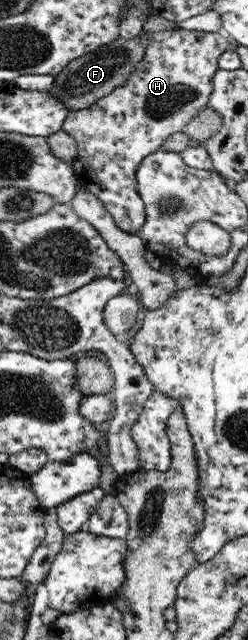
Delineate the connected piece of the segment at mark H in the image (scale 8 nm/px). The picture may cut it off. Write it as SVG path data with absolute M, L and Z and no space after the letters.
M176 28L162 32L142 32L148 39L142 60L130 73L128 80L118 88L97 100L92 106L70 111L62 123L61 130L77 142L77 156L71 162L77 182L103 202L113 216L116 226L134 234L144 224L144 203L137 191L136 173L138 165L150 153L161 149L164 141L183 128L209 104L213 93L213 78L219 71L218 57L229 50L227 36L223 32L200 32Z

